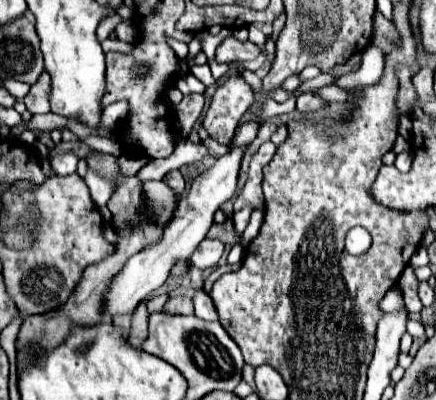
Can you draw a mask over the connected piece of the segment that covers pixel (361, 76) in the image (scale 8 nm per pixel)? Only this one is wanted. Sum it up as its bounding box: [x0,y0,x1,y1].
[334,45,385,89]

